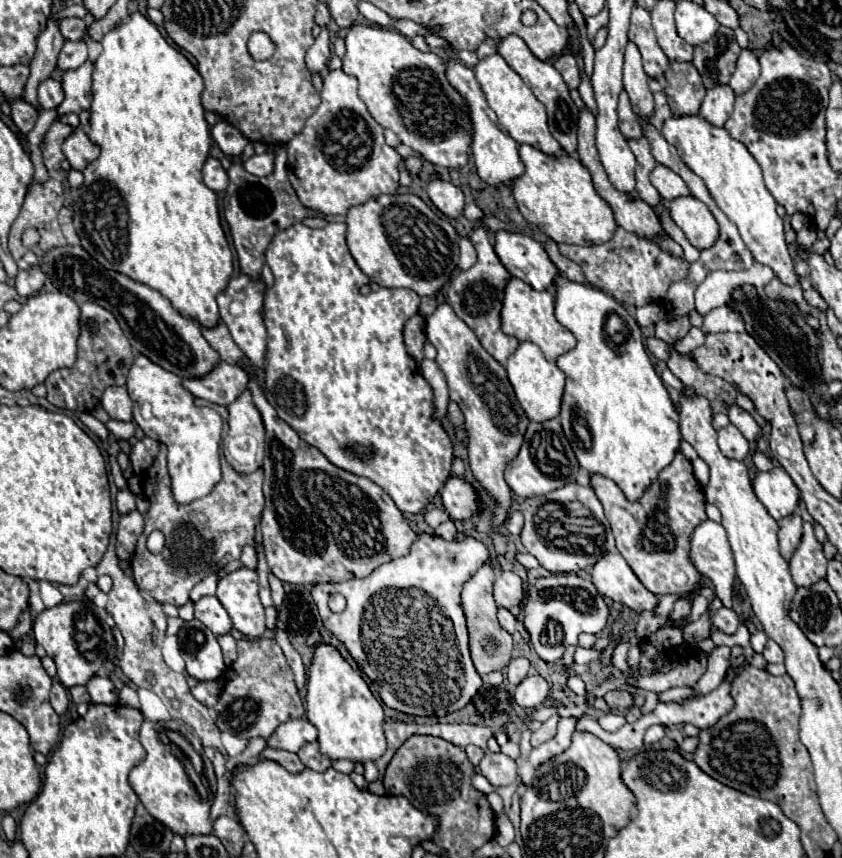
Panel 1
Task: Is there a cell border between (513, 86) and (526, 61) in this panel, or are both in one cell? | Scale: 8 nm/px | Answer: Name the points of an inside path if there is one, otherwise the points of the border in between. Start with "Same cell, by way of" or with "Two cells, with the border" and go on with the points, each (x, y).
Two cells, with the border (497, 52), (520, 75), (522, 81), (530, 87), (536, 99), (545, 105), (550, 131), (563, 149)

